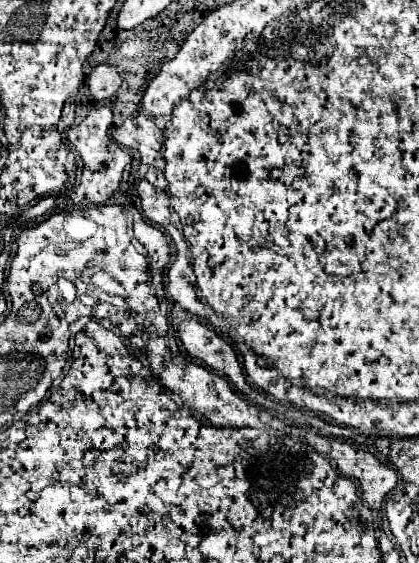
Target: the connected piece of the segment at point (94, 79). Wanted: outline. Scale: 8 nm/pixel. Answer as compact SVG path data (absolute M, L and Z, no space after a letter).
M97 65L87 77L87 85L93 99L109 99L121 85L121 77L113 65Z

